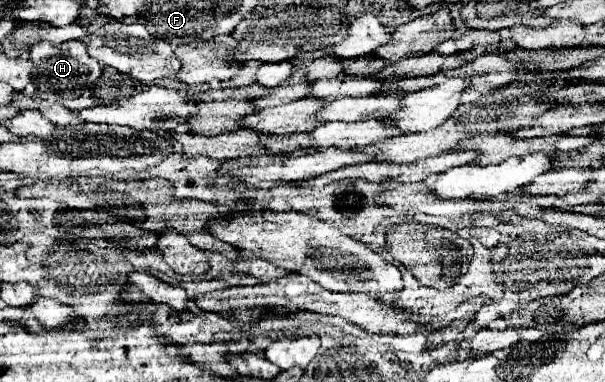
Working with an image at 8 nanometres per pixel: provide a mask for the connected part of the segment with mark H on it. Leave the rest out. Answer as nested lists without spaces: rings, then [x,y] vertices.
[[[40,41],[30,47],[30,61],[32,61],[32,81],[38,91],[66,91],[66,89],[80,89],[92,87],[100,79],[100,65],[86,53],[86,45],[82,41],[64,41],[60,45],[52,45],[48,41]]]

